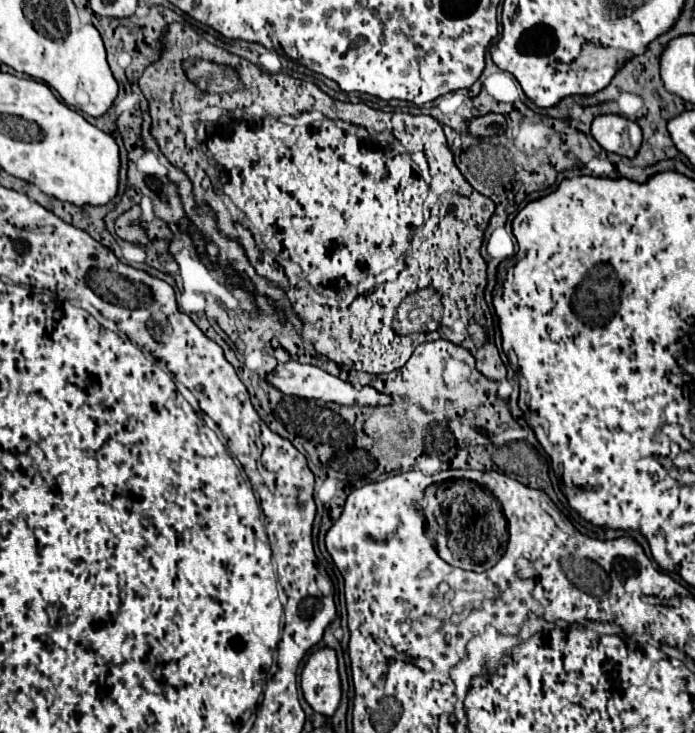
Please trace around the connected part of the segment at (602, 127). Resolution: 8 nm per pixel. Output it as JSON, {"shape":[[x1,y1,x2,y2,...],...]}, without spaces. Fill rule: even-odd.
{"shape":[[600,114,592,120,590,128,594,140,608,152,632,158,642,142,642,130,634,120,618,114]]}

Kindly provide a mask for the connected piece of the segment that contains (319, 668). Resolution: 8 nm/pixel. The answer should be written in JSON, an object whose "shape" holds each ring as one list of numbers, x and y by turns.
{"shape":[[318,650,306,660,302,676,300,676,300,686,302,686,306,702,316,712,326,716,334,714,342,696,338,660,334,650]]}

